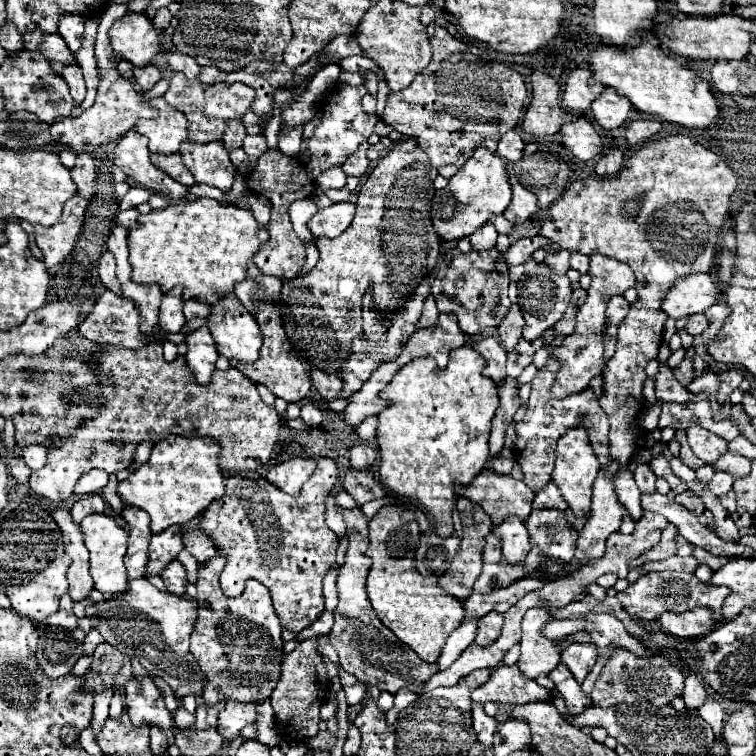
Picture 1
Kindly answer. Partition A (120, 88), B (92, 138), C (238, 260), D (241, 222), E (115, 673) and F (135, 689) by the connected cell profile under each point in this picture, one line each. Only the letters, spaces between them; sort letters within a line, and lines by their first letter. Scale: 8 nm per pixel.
A B
C D
E
F

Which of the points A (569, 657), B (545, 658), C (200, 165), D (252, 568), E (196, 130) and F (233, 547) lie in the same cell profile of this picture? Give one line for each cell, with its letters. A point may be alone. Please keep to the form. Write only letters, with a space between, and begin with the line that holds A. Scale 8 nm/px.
A
B
C
D F
E

